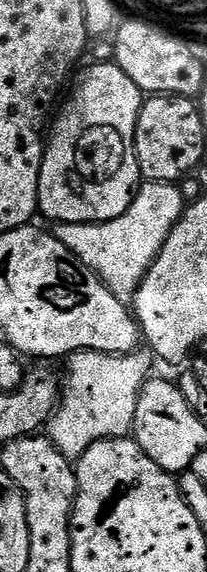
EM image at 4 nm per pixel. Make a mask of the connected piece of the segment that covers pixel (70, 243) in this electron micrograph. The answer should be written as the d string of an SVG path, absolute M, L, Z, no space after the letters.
M144 181L135 191L135 198L121 216L108 222L89 224L58 223L53 233L84 262L113 292L113 296L130 303L149 268L157 260L169 232L184 212L185 201L180 187L174 182Z

